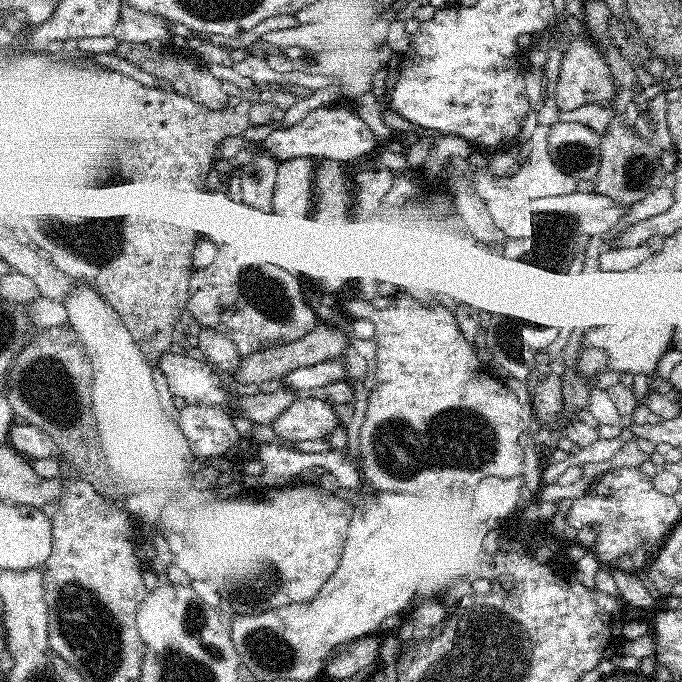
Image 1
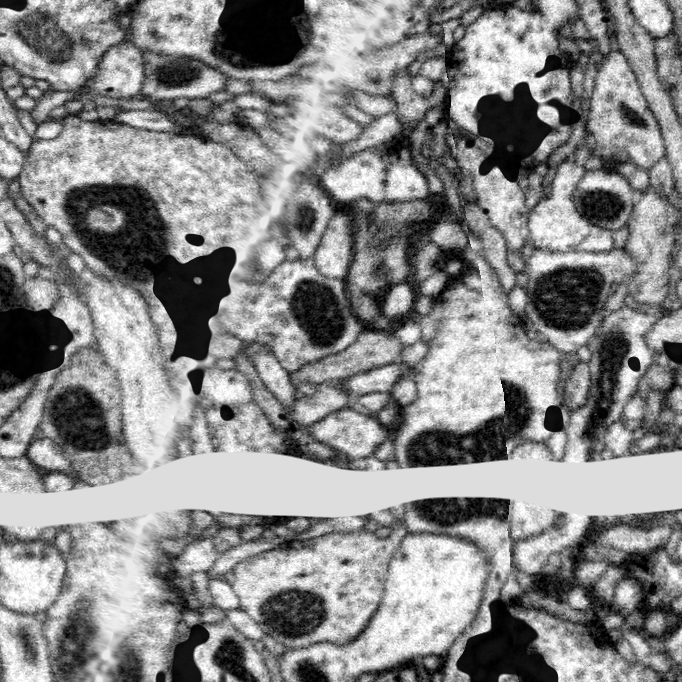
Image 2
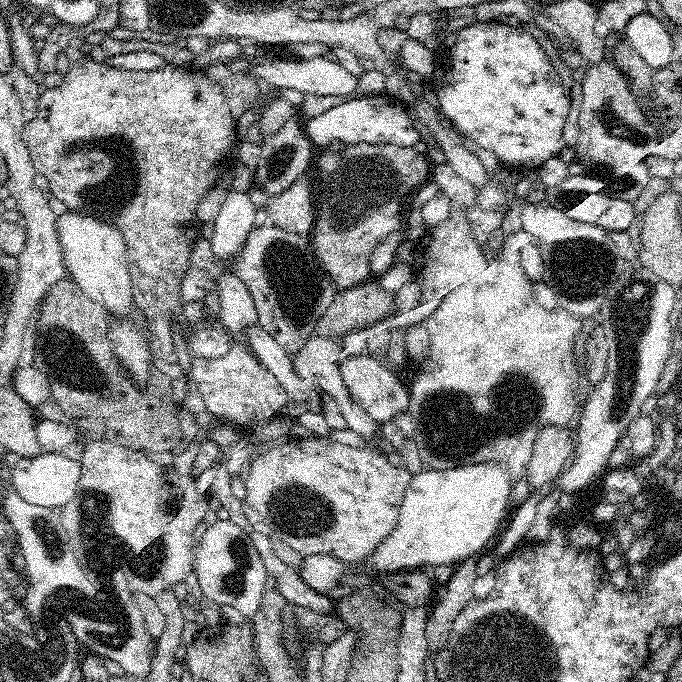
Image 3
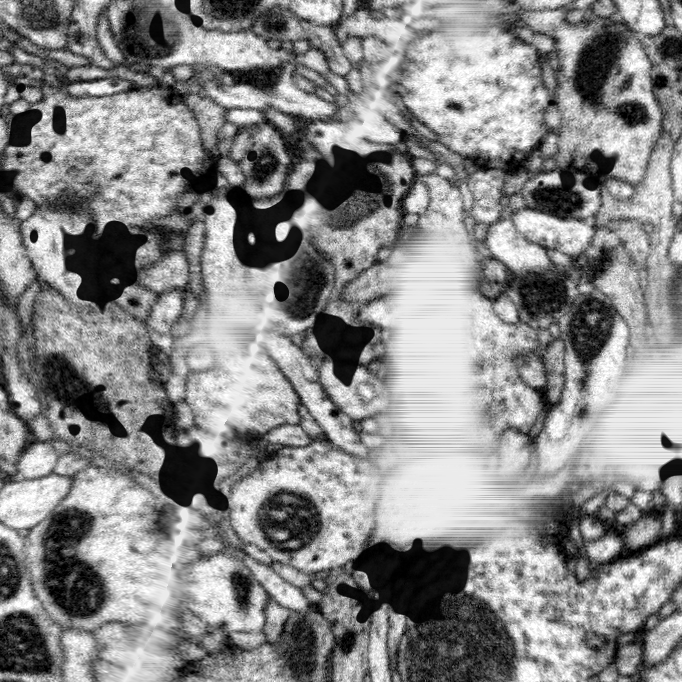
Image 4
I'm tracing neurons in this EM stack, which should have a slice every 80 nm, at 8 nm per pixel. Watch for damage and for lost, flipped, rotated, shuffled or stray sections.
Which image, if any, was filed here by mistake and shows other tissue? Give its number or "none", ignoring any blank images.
none

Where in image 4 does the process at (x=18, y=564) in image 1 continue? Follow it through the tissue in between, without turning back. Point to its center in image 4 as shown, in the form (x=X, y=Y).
(x=25, y=503)

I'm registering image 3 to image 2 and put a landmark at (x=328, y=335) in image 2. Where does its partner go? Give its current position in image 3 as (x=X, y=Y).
(x=301, y=294)

